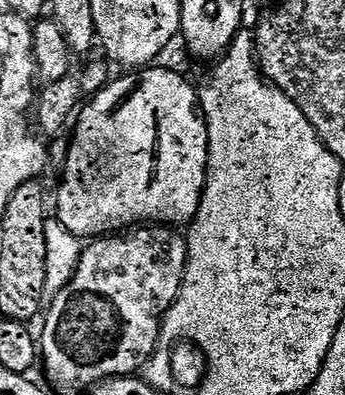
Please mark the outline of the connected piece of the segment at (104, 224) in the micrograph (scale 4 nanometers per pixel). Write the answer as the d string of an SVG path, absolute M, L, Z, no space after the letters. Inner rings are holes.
M143 67L138 71L128 72L126 74L128 77L116 76L78 110L79 122L75 125L75 138L70 138L67 160L61 166L63 182L59 185L59 220L57 220L62 228L69 230L78 239L98 239L115 235L140 223L166 223L171 227L183 227L194 221L197 215L199 200L202 199L203 189L207 186L207 122L201 116L201 109L197 104L197 89L194 89L181 74L174 73L171 69L155 68L159 67Z

